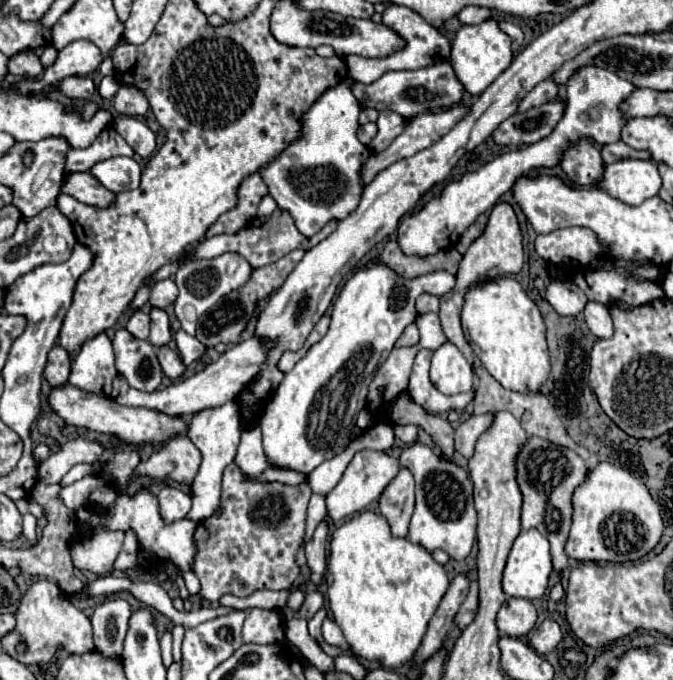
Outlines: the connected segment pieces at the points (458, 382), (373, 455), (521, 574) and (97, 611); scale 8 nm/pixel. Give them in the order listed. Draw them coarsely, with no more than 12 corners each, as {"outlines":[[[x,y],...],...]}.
{"outlines":[[[452,344],[432,356],[430,380],[442,394],[474,388],[474,368]],[[358,452],[326,496],[338,522],[376,502],[400,464]],[[522,530],[504,568],[508,596],[542,598],[552,574],[548,540]],[[124,598],[94,608],[94,644],[120,656],[132,606]]]}

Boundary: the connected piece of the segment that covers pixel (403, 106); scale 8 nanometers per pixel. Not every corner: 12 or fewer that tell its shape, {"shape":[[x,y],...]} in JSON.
{"shape":[[450,62],[352,86],[362,108],[404,118],[466,96]]}

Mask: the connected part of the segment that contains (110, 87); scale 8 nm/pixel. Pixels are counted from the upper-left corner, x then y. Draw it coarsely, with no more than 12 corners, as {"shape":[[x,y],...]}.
{"shape":[[104,76],[98,92],[112,98],[120,84],[116,76]]}

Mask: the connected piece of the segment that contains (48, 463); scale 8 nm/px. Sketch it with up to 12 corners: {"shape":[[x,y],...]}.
{"shape":[[68,440],[40,466],[38,478],[58,484],[82,462],[94,462],[100,442]]}

